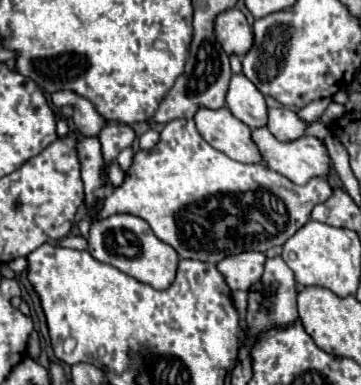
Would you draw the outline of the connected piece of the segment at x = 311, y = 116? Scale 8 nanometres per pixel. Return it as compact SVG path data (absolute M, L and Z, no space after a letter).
M322 98L313 101L307 106L303 107L298 112L298 115L301 119L303 119L306 122L314 122L318 120L318 118L320 118L320 116L330 104L330 101L332 101L331 98Z

